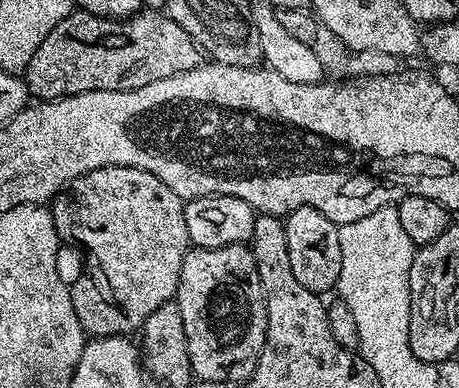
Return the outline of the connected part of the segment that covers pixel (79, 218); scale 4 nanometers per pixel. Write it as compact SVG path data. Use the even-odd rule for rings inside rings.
M110 165L109 167L101 167L100 169L89 171L71 182L64 192L60 193L58 197L50 202L49 208L55 220L55 229L59 232L60 242L67 243L67 240L72 237L87 252L87 281L95 288L95 293L99 296L99 301L81 301L81 299L75 301L77 319L81 323L84 334L90 335L92 338L121 337L134 334L134 329L135 332L142 330L143 322L146 321L149 315L153 315L153 311L157 311L157 307L161 307L178 294L181 267L191 245L189 231L185 227L184 204L183 198L175 194L168 185L161 183L161 179L157 179L157 175L153 175L144 169L125 167L124 165ZM115 309L123 317L115 317Z

